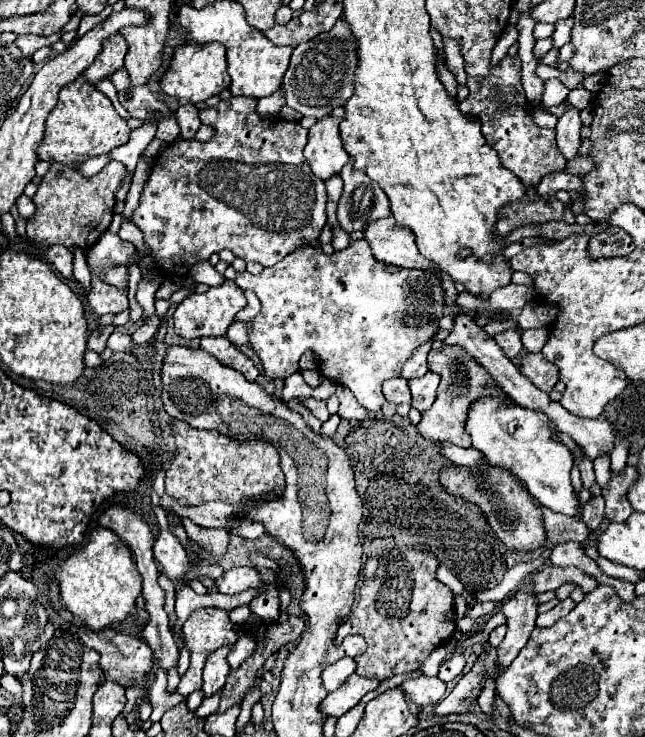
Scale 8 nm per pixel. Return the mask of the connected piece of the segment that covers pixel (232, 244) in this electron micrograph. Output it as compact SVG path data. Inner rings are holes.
M231 96L215 108L205 108L199 116L205 124L211 124L217 134L209 142L177 140L171 148L163 150L153 160L139 206L133 212L133 222L143 232L149 252L165 274L185 276L195 262L209 260L213 252L221 252L223 248L239 258L273 266L289 252L315 242L327 224L327 192L323 180L313 176L313 170L303 156L307 130L299 122L277 116L259 116L255 100L241 96Z

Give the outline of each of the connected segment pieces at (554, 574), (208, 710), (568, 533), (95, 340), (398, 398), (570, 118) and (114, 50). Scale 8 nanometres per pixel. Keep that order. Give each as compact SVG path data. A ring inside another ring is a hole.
M547 566L545 570L541 570L533 576L533 592L541 594L541 592L555 591L565 582L575 582L583 590L583 594L589 594L591 590L595 590L599 586L593 578L589 578L587 574L583 574L577 568Z
M222 689L212 697L205 698L201 706L199 706L197 710L195 710L195 714L197 714L199 718L203 718L203 716L209 716L209 714L213 714L213 712L216 712L219 707L221 693Z
M531 496L531 500L535 500L535 504L543 510L543 524L545 524L547 540L551 540L553 544L569 542L569 540L583 542L589 536L589 528L581 520L575 520L557 512L547 512L545 506L541 506L535 496Z
M101 326L101 328L97 328L95 332L89 334L87 346L89 346L91 350L95 350L95 352L101 354L101 352L107 348L107 340L109 340L111 332L113 332L113 326Z
M391 378L391 380L385 380L383 384L383 394L389 402L393 404L409 404L411 402L411 396L409 396L409 384L405 378Z
M569 106L569 110L559 118L557 122L557 146L561 154L571 160L579 156L579 146L581 146L581 118L579 110Z
M111 36L103 44L103 52L95 58L95 62L83 72L87 82L95 84L101 78L109 78L113 72L117 72L125 64L125 52L129 46L125 44L123 36Z

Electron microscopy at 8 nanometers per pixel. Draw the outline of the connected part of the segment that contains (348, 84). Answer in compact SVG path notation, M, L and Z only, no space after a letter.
M341 16L329 32L323 32L321 36L315 36L313 40L307 40L305 44L293 48L289 68L283 76L285 102L303 116L321 118L329 114L335 106L343 106L345 100L353 96L355 70L357 40L353 40L353 32L349 32L349 24L345 24Z

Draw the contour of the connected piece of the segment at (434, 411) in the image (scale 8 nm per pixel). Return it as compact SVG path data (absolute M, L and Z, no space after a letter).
M447 346L439 352L431 350L429 352L429 370L433 370L441 376L441 384L437 390L435 404L421 414L421 422L417 424L419 434L429 440L447 440L457 446L469 448L471 440L467 434L463 434L463 424L467 420L469 404L473 400L477 400L481 394L501 396L503 392L495 386L489 372L485 372L485 368L481 364L477 364L463 348L457 348L457 346Z

